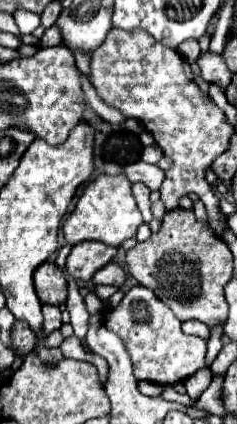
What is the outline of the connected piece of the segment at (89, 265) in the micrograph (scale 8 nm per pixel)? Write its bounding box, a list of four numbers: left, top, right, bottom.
[65,241,117,281]

